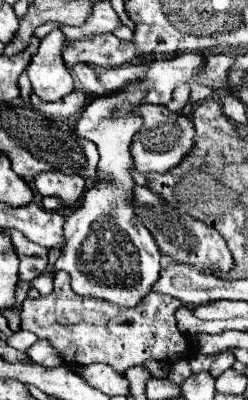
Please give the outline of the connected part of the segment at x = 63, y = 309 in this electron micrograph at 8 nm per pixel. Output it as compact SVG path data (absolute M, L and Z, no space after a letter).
M56 273L54 289L46 297L26 297L20 309L20 327L46 339L68 365L106 363L114 371L124 373L130 367L156 360L164 365L187 358L192 352L191 341L176 327L174 311L184 306L178 299L162 293L150 293L142 307L126 309L100 299L82 299L70 291L70 275Z

